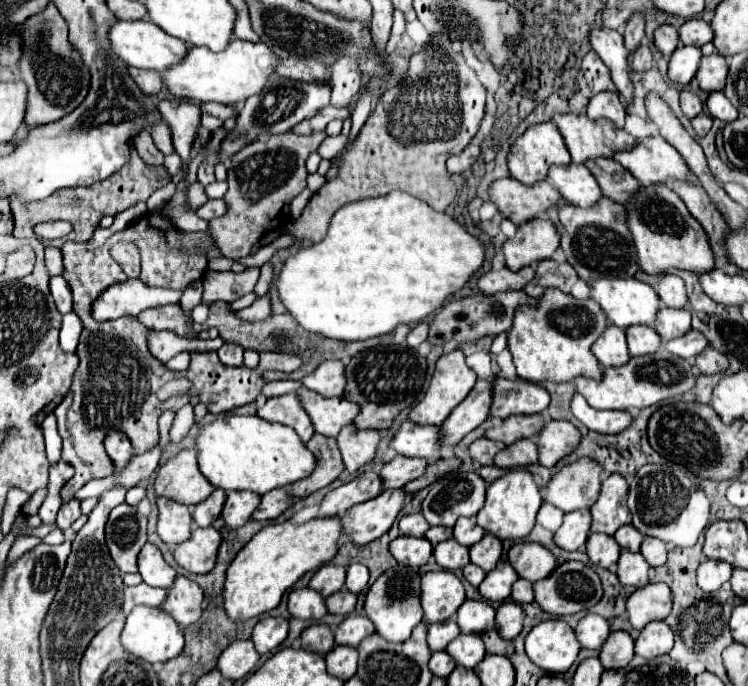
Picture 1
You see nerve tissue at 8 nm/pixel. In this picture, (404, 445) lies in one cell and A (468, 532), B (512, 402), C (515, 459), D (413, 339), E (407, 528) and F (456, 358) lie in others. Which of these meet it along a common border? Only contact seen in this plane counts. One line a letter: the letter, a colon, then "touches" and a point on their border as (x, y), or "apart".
A: apart
B: apart
C: apart
D: apart
E: apart
F: touches (423, 424)

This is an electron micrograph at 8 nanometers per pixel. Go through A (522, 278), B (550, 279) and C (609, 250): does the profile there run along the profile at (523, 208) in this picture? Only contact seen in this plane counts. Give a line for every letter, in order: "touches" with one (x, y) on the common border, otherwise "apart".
A: apart
B: apart
C: touches (552, 206)

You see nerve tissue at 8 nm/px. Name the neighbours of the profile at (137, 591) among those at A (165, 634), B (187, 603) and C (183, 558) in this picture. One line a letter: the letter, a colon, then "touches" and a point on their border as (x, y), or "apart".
A: touches (144, 604)
B: touches (165, 599)
C: apart

